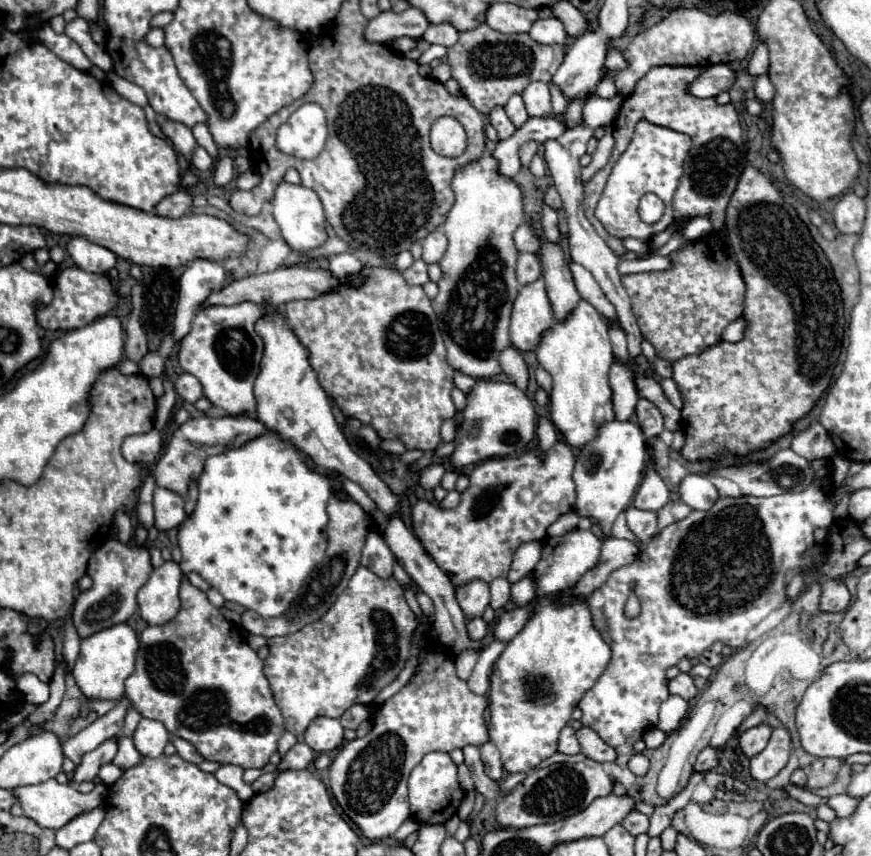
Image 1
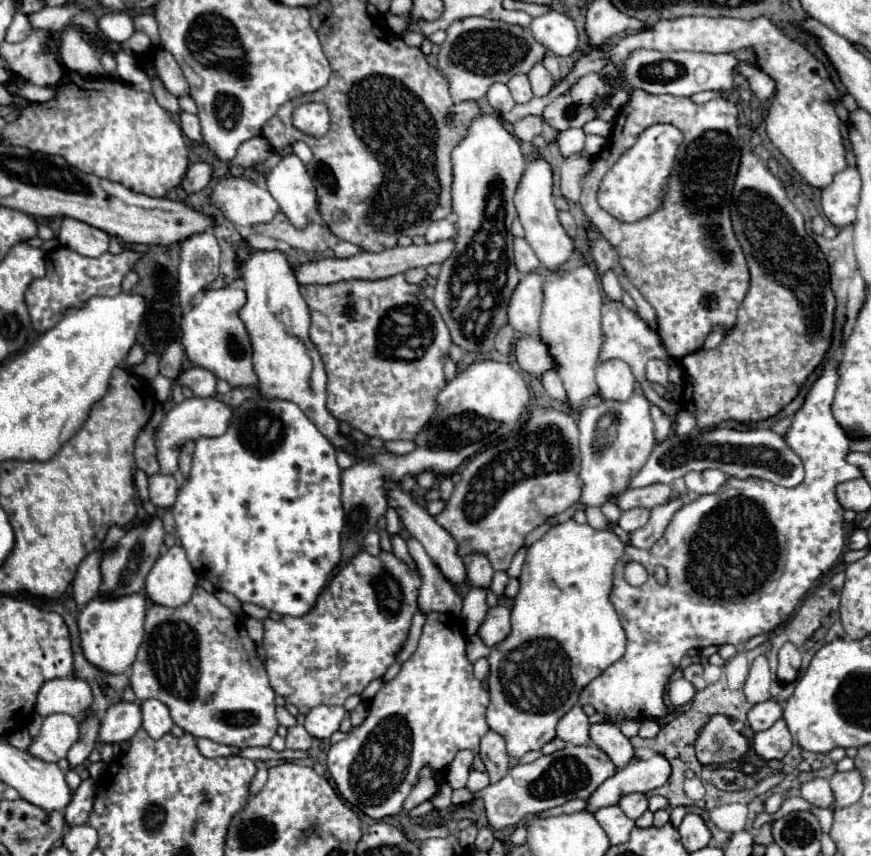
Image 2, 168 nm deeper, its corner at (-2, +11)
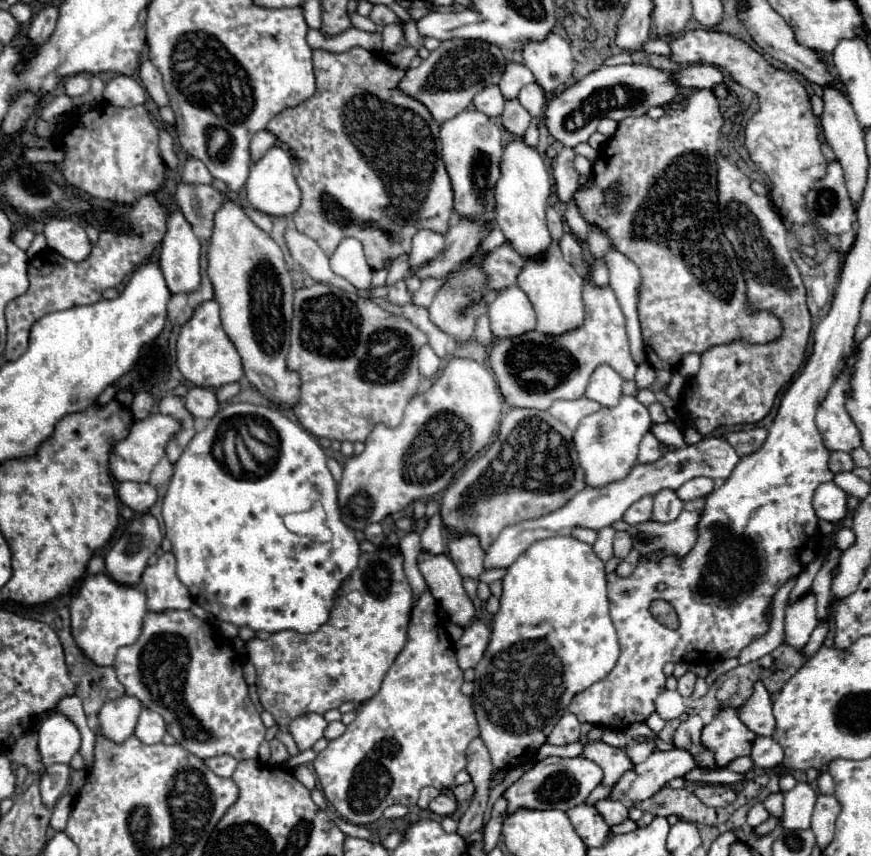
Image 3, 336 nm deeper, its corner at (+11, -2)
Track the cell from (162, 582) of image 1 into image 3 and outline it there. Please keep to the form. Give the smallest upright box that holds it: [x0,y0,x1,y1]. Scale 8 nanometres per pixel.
[141,553,193,613]

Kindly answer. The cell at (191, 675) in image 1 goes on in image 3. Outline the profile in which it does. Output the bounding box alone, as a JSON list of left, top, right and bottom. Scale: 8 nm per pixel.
[115,611,265,761]

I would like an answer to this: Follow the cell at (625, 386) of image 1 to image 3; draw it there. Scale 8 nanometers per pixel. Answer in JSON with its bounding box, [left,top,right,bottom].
[585,365,623,407]

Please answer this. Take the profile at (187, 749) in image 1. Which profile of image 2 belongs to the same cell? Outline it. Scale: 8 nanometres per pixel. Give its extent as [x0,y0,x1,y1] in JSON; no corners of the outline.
[198,738,240,758]

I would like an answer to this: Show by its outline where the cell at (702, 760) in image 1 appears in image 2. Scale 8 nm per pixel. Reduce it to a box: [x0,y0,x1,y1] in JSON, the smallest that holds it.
[694,714,750,766]

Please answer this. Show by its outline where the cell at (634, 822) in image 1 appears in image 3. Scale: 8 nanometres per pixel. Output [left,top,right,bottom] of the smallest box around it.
[597,799,629,825]

